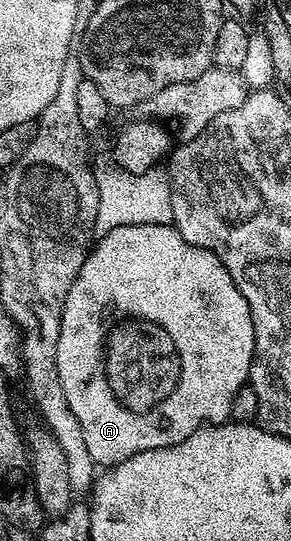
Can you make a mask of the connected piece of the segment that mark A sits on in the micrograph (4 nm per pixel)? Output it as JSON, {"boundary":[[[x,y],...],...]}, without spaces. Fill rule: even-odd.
{"boundary":[[[126,225],[114,229],[110,233],[106,233],[103,237],[95,240],[94,246],[84,256],[84,264],[78,273],[78,277],[74,281],[74,285],[70,289],[70,293],[64,302],[62,309],[62,317],[60,318],[60,332],[58,333],[58,377],[62,385],[62,393],[66,395],[66,401],[74,417],[78,419],[78,425],[82,427],[82,437],[86,439],[86,453],[90,453],[92,460],[97,465],[115,465],[126,461],[130,455],[142,453],[149,447],[169,447],[177,441],[190,437],[192,431],[196,431],[202,425],[215,425],[225,422],[226,417],[232,413],[232,397],[233,394],[240,390],[241,386],[249,382],[248,369],[250,361],[254,357],[254,321],[250,318],[248,302],[246,297],[240,295],[240,290],[232,286],[232,278],[230,273],[224,270],[224,266],[220,264],[216,256],[209,253],[205,247],[194,247],[180,236],[179,231],[169,229],[165,225]]]}

